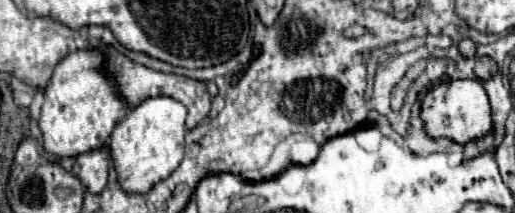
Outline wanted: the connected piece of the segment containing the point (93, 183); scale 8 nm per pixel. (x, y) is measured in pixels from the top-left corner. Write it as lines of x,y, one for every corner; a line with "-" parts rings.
97,147
97,149
77,155
73,173
85,183
85,187
91,193
101,193
103,187
107,185
109,163
111,163
109,147

